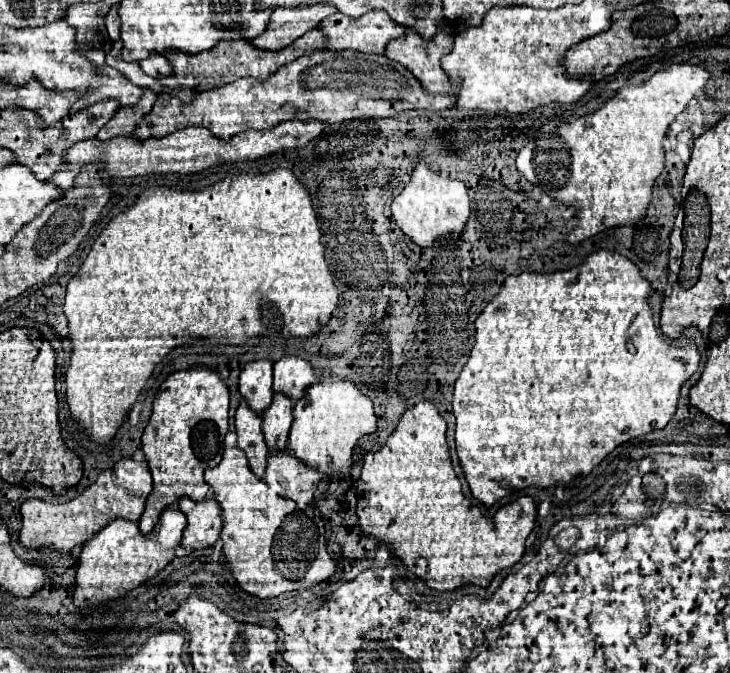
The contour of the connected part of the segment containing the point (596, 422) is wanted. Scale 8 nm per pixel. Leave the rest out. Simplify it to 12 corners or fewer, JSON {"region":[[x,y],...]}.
{"region":[[621,254],[509,276],[455,382],[485,506],[667,426],[699,368]]}

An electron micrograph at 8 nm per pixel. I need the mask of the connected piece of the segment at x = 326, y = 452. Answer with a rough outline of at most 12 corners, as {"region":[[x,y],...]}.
{"region":[[323,378],[293,410],[289,448],[327,478],[349,478],[373,402]]}

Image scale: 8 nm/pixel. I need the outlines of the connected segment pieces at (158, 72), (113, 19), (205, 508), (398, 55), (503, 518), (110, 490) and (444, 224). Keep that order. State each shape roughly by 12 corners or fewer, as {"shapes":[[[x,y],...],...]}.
{"shapes":[[[155,58],[139,64],[147,76],[171,76],[167,58]],[[113,6],[105,17],[107,35],[111,41],[120,39],[120,18]],[[211,496],[181,498],[187,516],[181,542],[187,552],[219,540],[221,510]],[[413,30],[387,44],[387,58],[399,62],[427,94],[453,96],[439,66],[451,52],[453,34],[439,30],[423,42]],[[401,416],[357,482],[359,528],[437,592],[521,560],[531,498],[485,518],[445,420]],[[123,458],[67,504],[27,500],[19,542],[71,554],[115,518],[139,522],[145,462]],[[421,160],[393,200],[399,230],[421,248],[465,232],[465,184]]]}

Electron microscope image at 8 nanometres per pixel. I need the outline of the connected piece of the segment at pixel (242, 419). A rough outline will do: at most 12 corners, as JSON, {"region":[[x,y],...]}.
{"region":[[243,400],[235,414],[237,446],[251,472],[265,476],[267,444],[261,416]]}

